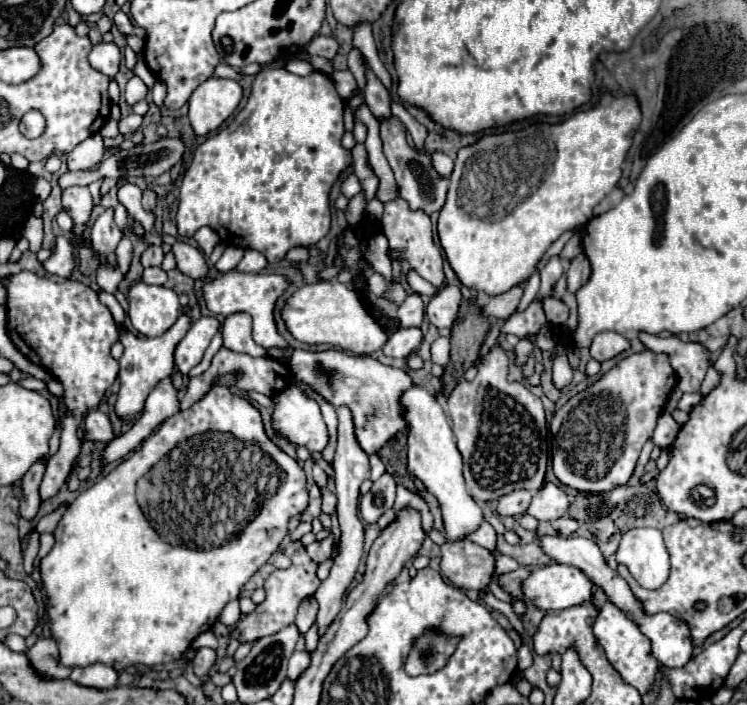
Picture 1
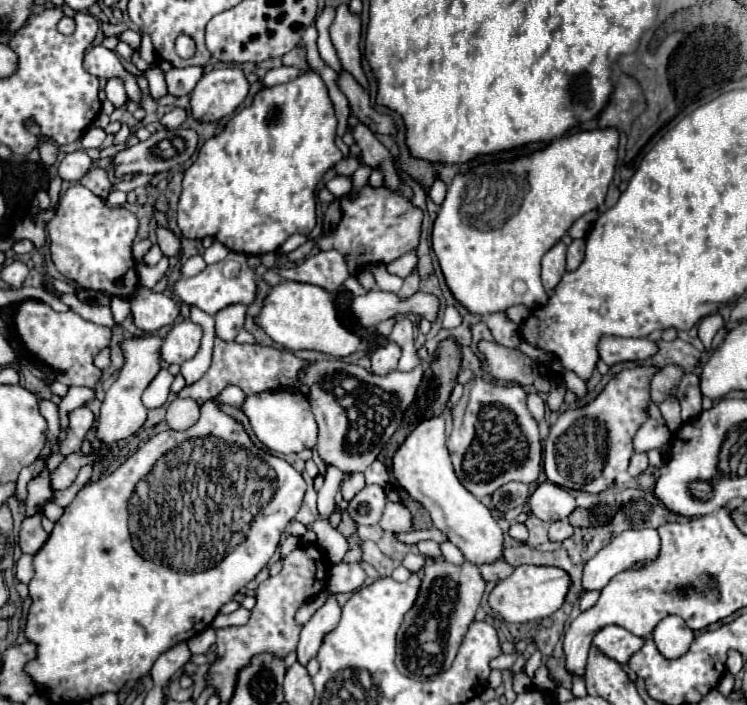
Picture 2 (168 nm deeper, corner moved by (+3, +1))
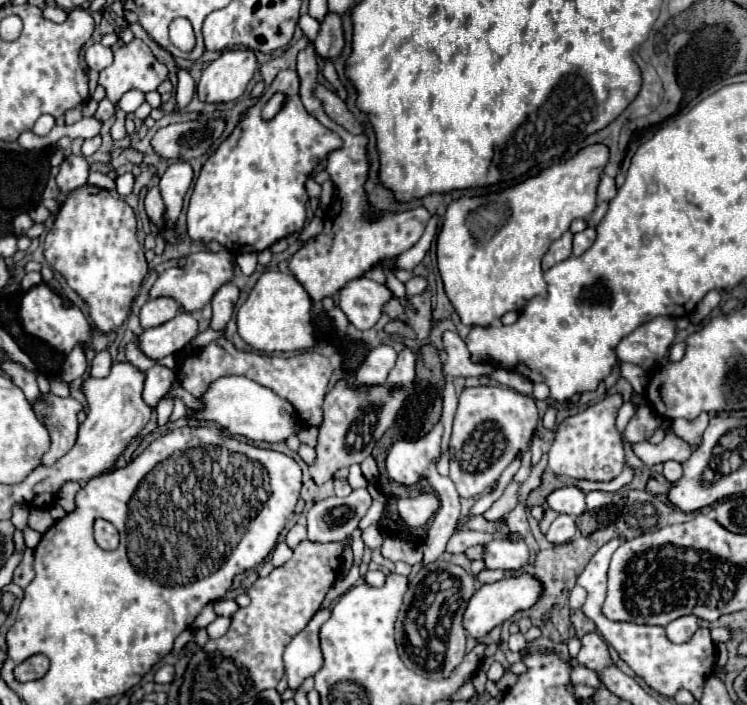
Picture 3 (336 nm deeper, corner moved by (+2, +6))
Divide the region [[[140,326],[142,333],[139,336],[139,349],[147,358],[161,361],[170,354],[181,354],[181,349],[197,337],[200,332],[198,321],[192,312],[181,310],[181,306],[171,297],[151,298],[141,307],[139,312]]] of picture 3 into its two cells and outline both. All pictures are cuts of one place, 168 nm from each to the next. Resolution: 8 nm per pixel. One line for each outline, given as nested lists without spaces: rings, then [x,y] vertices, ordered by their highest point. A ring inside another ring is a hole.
[[[171,297],[151,298],[141,307],[139,312],[142,330],[163,325],[171,321],[181,311],[181,306]]]
[[[181,310],[171,321],[142,330],[139,349],[155,361],[170,354],[181,354],[181,349],[187,349],[200,332],[197,322],[192,312]]]

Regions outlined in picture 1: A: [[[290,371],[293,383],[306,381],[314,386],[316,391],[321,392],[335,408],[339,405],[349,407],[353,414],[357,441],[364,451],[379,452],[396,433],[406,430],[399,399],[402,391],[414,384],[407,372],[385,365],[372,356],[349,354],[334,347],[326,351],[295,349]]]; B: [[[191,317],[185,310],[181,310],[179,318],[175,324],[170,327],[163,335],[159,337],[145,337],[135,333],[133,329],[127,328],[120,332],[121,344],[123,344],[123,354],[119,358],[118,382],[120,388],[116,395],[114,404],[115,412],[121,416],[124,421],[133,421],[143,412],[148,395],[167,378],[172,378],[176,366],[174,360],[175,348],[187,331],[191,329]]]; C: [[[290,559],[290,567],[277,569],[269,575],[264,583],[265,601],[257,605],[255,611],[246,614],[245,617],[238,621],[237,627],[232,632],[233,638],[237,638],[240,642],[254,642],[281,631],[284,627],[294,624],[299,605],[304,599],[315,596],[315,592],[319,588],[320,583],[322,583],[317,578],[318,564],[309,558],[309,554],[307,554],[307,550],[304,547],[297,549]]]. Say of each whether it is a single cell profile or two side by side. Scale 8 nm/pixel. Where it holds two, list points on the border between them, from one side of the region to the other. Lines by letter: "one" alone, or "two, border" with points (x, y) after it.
A: one
B: one
C: one

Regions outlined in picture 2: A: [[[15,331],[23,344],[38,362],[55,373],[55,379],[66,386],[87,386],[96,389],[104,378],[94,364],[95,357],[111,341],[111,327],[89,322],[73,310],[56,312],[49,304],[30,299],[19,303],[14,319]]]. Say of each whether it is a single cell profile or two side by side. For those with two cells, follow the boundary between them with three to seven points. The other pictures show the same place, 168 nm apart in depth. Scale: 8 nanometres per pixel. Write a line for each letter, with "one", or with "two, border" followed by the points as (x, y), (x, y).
A: one

